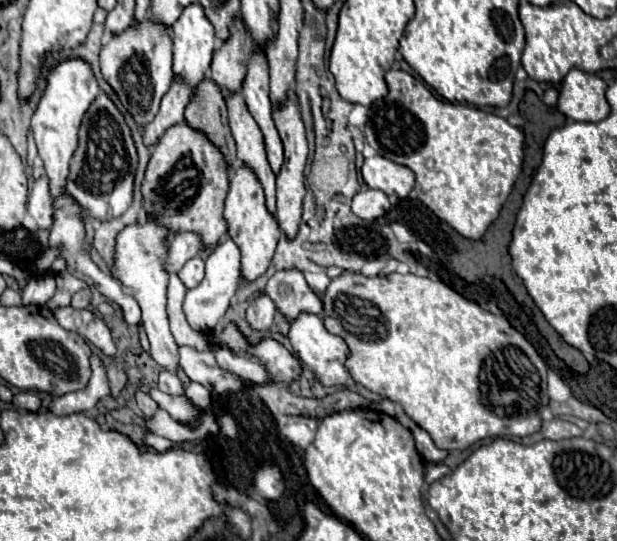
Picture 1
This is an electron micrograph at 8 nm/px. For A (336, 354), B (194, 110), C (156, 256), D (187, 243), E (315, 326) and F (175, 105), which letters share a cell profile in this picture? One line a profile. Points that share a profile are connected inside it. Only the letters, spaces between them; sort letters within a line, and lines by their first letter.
A E
B
C
D
F

